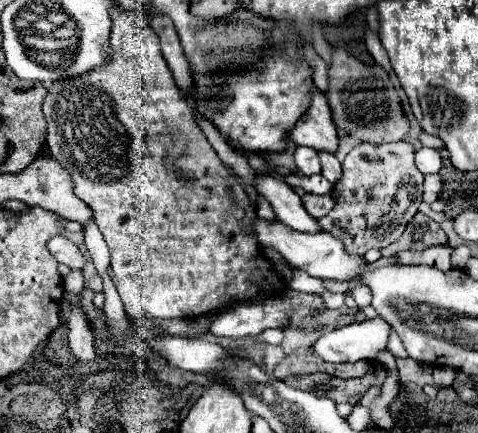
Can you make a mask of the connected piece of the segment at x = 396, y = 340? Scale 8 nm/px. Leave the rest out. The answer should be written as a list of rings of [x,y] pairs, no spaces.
[[[392,330],[392,333],[390,333],[387,350],[390,353],[392,353],[395,357],[400,357],[400,358],[409,357],[406,350],[403,347],[400,338],[398,337],[397,333],[394,330]]]

